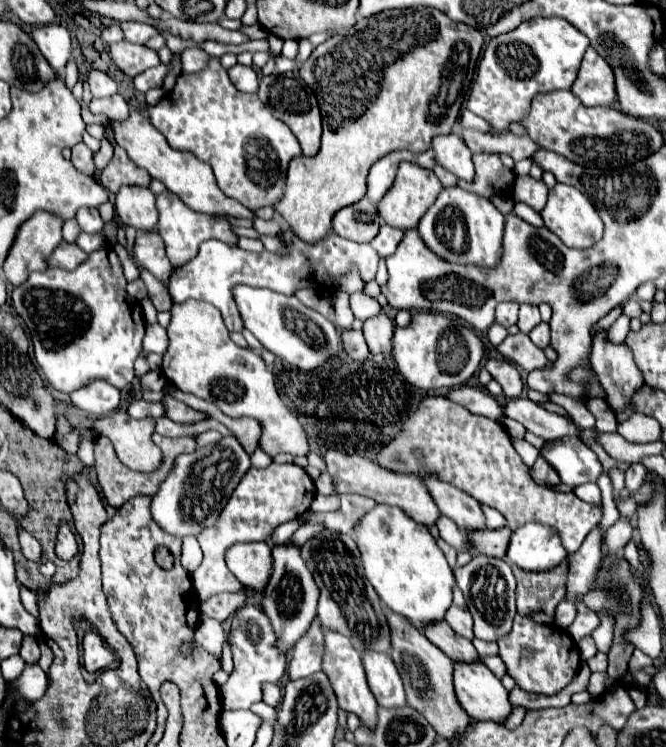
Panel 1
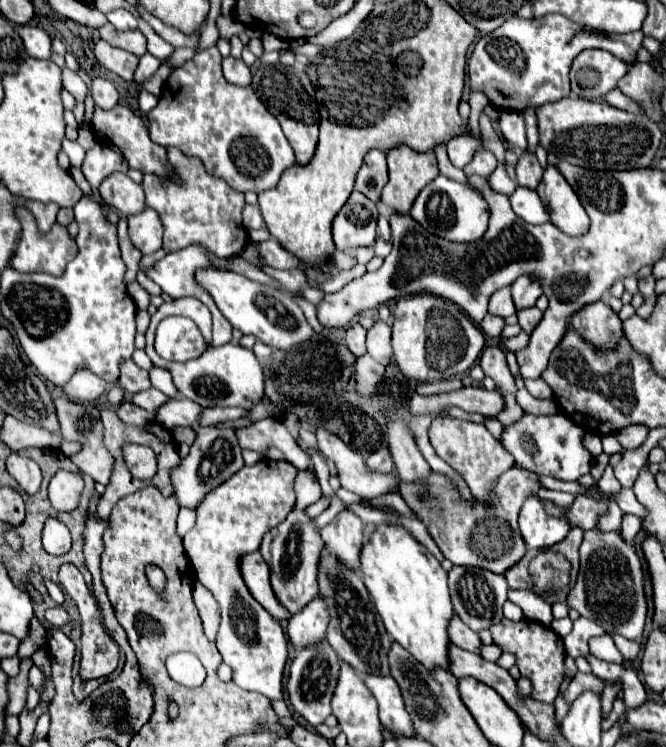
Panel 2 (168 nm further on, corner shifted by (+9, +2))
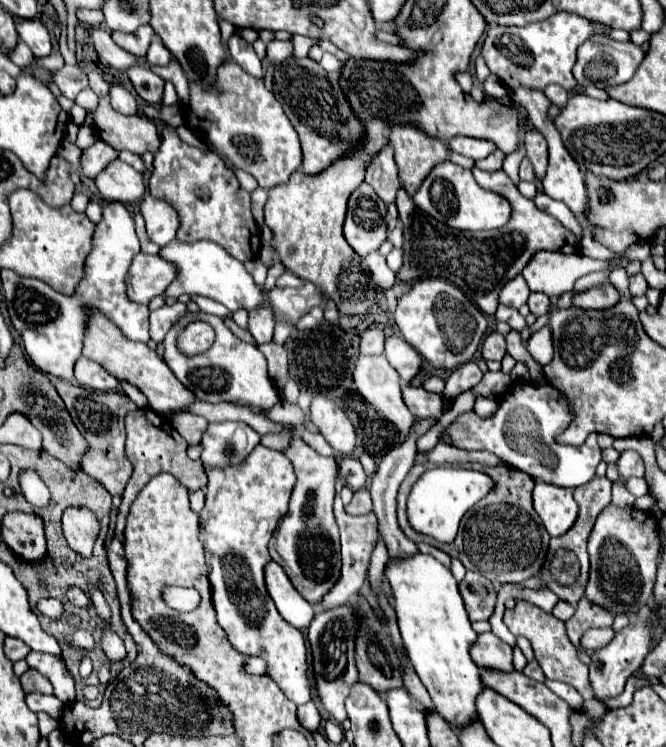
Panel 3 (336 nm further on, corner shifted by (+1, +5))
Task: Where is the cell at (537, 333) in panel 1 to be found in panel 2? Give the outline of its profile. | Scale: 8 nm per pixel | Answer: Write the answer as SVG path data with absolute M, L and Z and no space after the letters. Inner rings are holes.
M532 307L532 309L524 309L524 311L518 311L518 323L520 323L522 331L528 333L528 335L534 331L534 327L540 323L540 319L542 319L542 311L536 309L536 307Z

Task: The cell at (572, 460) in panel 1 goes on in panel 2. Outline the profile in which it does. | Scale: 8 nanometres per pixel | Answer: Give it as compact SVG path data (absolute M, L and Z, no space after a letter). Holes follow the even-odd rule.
M522 415L522 419L510 427L504 429L504 435L500 443L516 457L516 461L538 475L556 477L562 481L576 481L580 475L586 475L592 465L592 455L582 447L584 427L574 425L568 415L546 415L546 417L534 417L534 415ZM534 419L536 433L530 429L530 421Z

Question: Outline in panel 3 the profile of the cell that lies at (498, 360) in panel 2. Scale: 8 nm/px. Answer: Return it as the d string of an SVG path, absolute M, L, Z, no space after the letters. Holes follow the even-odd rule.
M490 332L486 338L484 338L484 344L482 344L482 358L484 360L502 360L506 354L506 340L500 332Z

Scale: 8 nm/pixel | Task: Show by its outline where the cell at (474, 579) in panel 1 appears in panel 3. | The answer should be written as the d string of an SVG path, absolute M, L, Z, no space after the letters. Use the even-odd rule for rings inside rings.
M466 572L466 578L460 582L460 594L472 622L490 618L496 602L496 590L490 580L476 572Z

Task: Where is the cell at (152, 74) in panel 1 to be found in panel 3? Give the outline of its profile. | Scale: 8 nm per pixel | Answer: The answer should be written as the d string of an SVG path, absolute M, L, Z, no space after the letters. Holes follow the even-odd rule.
M154 36L152 38L152 44L150 44L148 54L146 54L146 60L150 64L154 64L154 66L166 66L166 64L170 64L172 56L170 56L168 50L164 50L164 44L162 44L160 36Z

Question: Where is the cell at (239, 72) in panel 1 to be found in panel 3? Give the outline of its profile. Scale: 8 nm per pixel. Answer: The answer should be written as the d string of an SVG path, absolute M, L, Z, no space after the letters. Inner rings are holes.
M232 34L228 40L228 50L234 62L238 62L240 66L244 66L244 70L256 78L262 78L262 64L260 58L256 56L252 44L248 44L244 38L240 38L238 34Z

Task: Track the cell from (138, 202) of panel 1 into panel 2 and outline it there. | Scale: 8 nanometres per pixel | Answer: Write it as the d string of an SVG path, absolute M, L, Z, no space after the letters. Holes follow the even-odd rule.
M112 173L102 181L98 187L102 199L116 209L122 217L130 217L136 213L142 213L146 209L144 203L144 191L142 185L136 185L128 175L124 173Z

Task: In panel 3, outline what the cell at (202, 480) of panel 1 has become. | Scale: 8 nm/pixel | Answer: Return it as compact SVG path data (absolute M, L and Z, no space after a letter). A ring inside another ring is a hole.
M220 422L210 424L202 438L202 456L200 460L210 466L228 466L240 464L256 446L260 436L246 424L240 422ZM242 426L242 434L240 428Z

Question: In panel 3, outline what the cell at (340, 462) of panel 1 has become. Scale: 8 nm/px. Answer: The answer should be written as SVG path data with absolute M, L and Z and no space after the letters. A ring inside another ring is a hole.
M314 396L310 404L310 418L336 452L350 454L354 450L356 446L354 426L348 420L346 412L336 402L324 396Z

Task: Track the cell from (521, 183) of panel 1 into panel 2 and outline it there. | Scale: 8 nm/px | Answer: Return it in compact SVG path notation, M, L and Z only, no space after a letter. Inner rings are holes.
M524 151L524 155L520 157L518 165L516 165L516 183L520 187L526 187L526 189L536 189L538 183L542 181L542 167L538 165L536 161L536 155Z

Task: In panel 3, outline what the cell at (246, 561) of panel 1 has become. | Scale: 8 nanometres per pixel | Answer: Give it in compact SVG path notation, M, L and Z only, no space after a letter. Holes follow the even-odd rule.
M270 562L266 566L266 588L268 588L278 612L282 614L282 618L288 624L292 624L294 628L300 628L300 630L310 626L310 622L314 618L312 604L308 600L304 600L298 590L294 590L292 582L288 580L284 570L276 562Z

